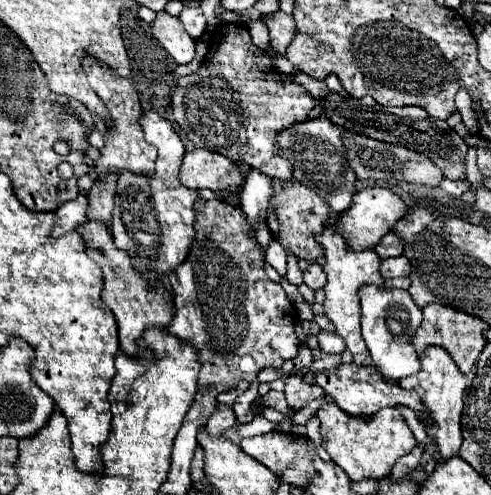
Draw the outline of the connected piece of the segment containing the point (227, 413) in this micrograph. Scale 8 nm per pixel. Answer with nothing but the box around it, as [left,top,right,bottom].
[205,405,235,435]

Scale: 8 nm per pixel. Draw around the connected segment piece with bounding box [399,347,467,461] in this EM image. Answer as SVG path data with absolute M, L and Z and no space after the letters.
M427 349L421 357L421 371L417 375L411 375L407 379L399 381L401 387L405 389L415 389L423 401L423 405L427 405L427 421L419 419L425 429L427 435L435 441L437 445L437 455L441 457L441 461L447 461L455 455L459 455L459 447L461 447L461 411L463 411L463 398L467 390L467 381L465 375L459 373L459 367L455 365L455 361L451 361L451 357L447 357L447 353L443 349Z

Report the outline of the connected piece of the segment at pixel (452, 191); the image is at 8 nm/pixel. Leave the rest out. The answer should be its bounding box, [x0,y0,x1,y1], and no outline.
[439,178,471,198]

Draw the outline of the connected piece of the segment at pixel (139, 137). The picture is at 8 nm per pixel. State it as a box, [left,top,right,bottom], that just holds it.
[83,57,157,181]

